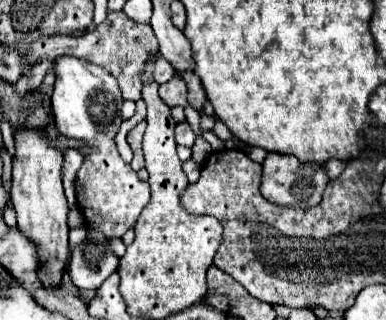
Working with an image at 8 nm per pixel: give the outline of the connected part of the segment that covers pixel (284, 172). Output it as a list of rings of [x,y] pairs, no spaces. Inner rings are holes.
[[[269,153],[265,163],[263,163],[263,177],[261,177],[261,195],[283,207],[301,207],[309,209],[321,203],[323,189],[327,185],[327,175],[323,167],[315,165],[303,165],[297,157],[293,155],[279,155],[279,153]]]

